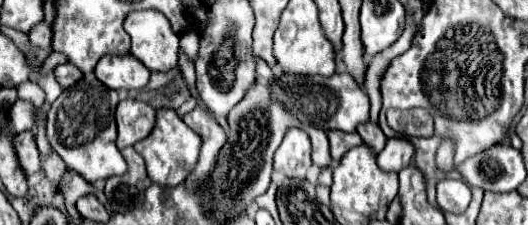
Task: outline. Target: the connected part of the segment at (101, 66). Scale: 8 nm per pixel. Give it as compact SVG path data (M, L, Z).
M131 53L103 55L95 67L97 79L115 91L143 89L149 81L149 73L151 71L147 71L147 67L143 67Z

